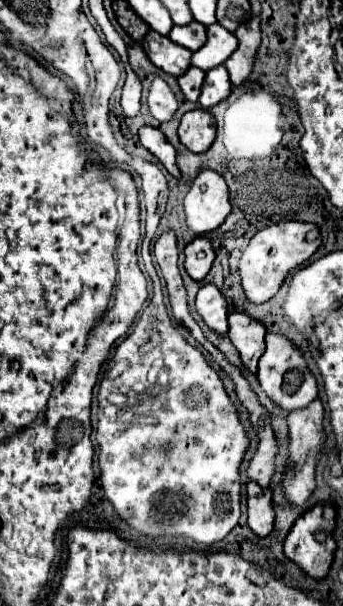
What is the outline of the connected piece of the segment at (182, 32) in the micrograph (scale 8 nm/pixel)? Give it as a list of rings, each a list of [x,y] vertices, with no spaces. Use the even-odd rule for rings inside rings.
[[[195,20],[185,26],[173,26],[169,32],[169,38],[191,52],[197,52],[205,44],[205,26]]]

